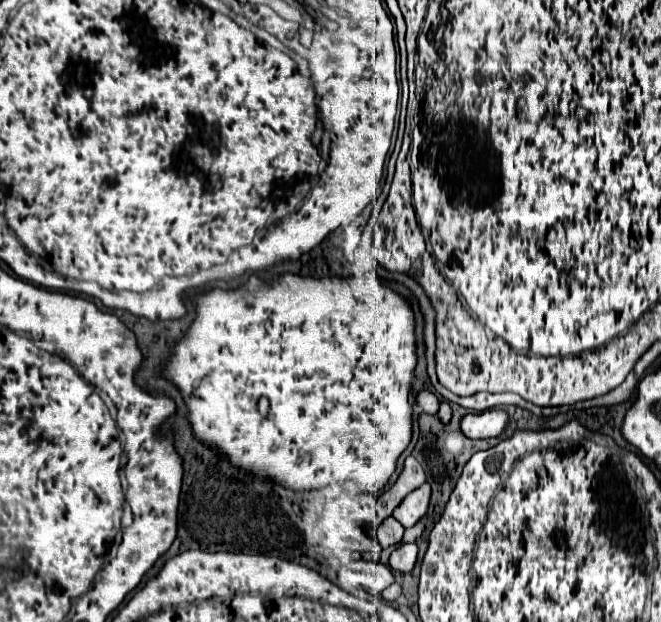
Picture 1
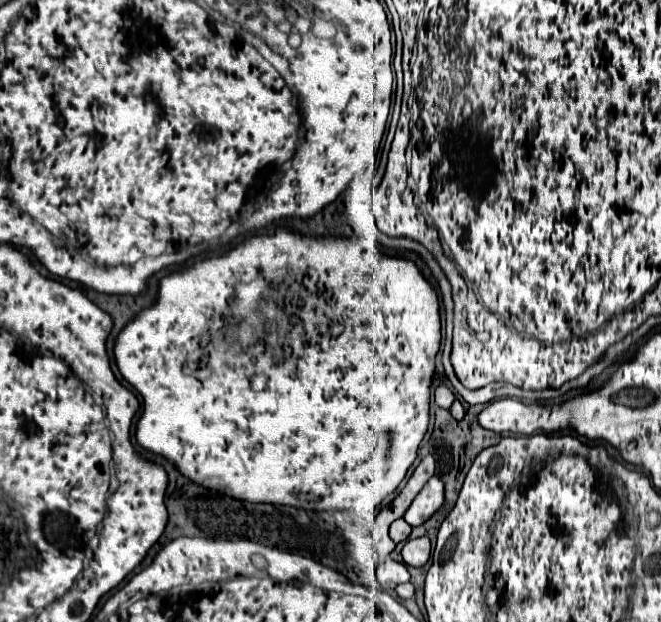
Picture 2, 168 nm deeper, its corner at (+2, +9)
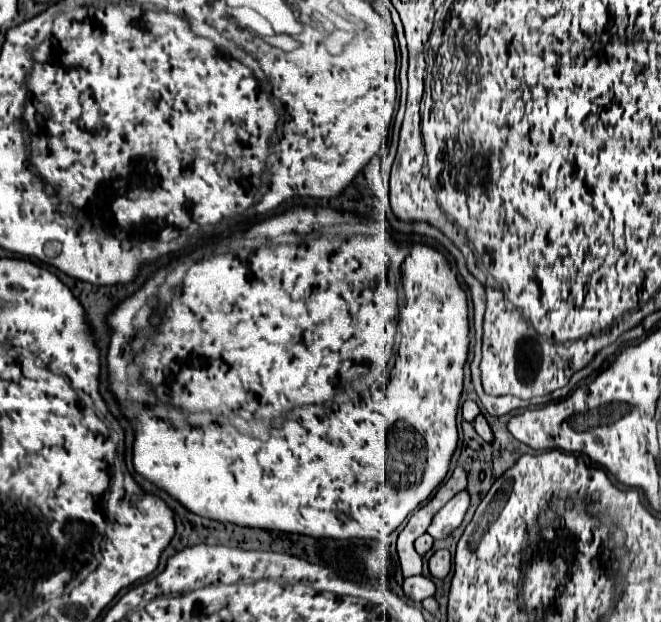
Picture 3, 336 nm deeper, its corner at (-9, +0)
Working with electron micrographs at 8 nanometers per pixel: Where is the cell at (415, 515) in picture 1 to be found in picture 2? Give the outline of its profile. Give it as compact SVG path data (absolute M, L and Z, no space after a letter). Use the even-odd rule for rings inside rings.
M431 477L425 483L425 489L421 489L421 493L417 493L413 503L405 511L403 519L413 527L421 525L441 507L441 503L443 503L443 483L439 477Z

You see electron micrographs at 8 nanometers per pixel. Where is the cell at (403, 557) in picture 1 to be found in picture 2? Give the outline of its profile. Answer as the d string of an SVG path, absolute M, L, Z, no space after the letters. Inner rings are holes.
M429 537L419 539L407 539L405 547L401 549L401 557L411 567L423 567L431 555L431 543Z

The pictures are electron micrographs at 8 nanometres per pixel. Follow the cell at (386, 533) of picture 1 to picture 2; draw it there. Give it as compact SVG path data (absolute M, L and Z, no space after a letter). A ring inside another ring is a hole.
M397 519L397 521L393 521L391 527L389 527L389 537L391 537L395 543L405 541L405 539L409 537L409 533L411 533L411 527L409 527L409 523L407 523L405 519Z

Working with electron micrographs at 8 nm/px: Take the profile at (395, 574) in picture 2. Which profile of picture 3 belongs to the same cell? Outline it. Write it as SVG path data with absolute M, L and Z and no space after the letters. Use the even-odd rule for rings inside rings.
M410 576L404 580L404 594L414 600L414 602L422 602L424 598L430 598L436 594L436 586L428 576Z

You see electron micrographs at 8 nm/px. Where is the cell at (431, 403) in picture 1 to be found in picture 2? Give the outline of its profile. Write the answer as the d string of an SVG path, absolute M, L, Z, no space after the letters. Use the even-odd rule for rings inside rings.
M439 385L439 387L435 389L435 403L437 403L439 407L449 409L449 407L451 407L451 403L453 403L453 399L455 399L455 395L451 393L451 389L449 389L449 387Z

